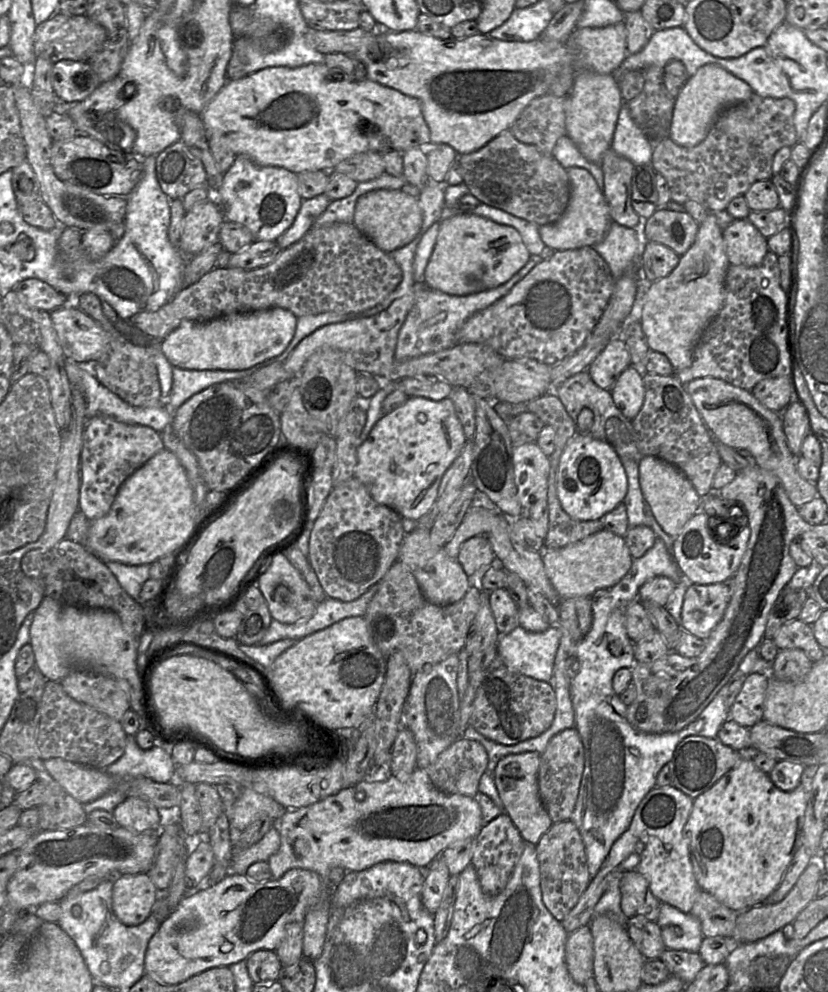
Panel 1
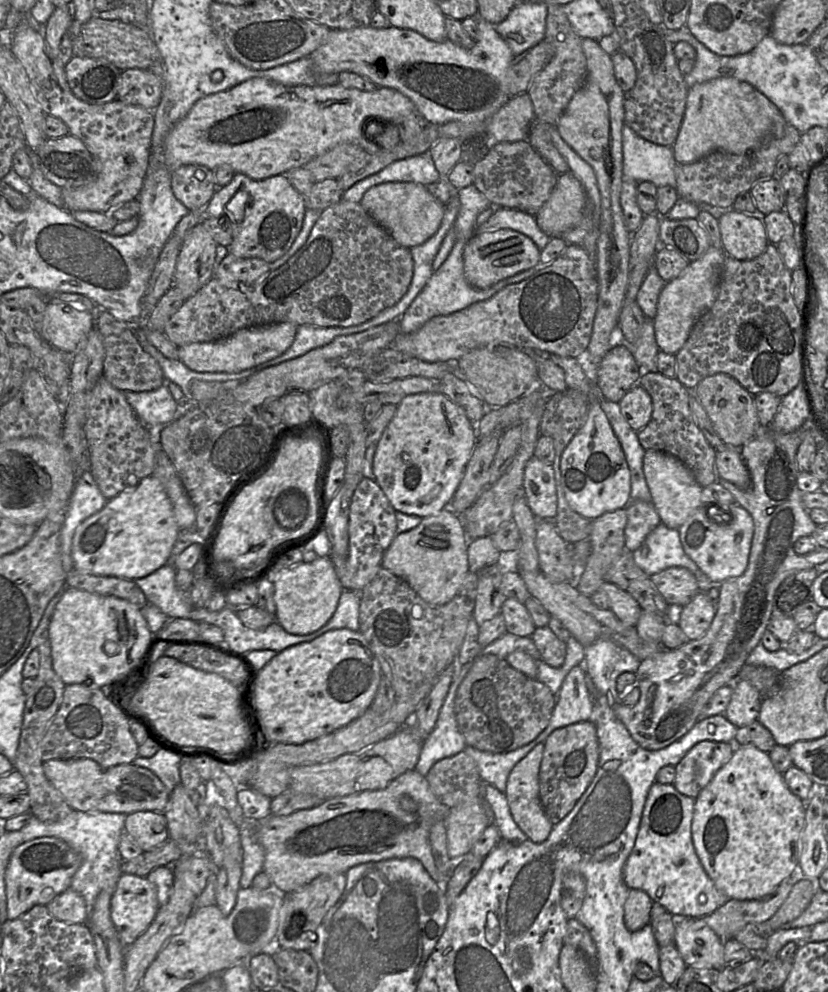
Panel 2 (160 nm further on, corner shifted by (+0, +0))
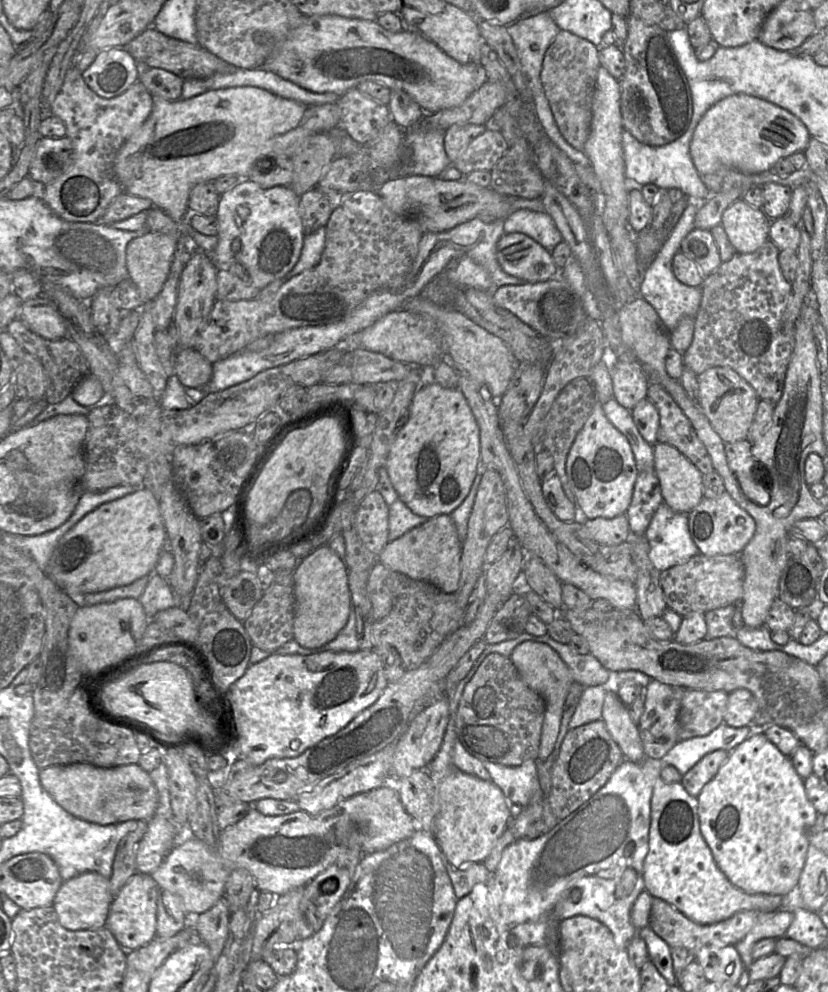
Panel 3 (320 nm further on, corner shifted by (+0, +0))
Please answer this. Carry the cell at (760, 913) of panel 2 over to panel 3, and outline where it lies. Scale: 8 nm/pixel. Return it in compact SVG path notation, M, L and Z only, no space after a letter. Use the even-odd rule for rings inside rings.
M653 897L649 925L651 929L661 937L671 948L683 947L695 954L700 948L706 945L735 945L742 940L757 923L760 914L769 912L757 912L752 910L739 911L731 917L715 924L702 925L690 920L687 916L673 907L671 904L660 898Z

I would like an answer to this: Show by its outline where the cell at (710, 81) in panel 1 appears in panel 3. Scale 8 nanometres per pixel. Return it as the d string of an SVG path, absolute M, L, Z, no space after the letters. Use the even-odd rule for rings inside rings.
M738 93L727 96L711 106L698 123L691 143L690 155L700 176L721 168L732 168L746 174L772 170L778 161L796 152L804 152L811 135L804 123L788 110L764 99Z

